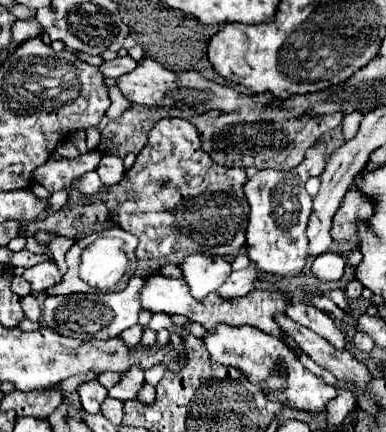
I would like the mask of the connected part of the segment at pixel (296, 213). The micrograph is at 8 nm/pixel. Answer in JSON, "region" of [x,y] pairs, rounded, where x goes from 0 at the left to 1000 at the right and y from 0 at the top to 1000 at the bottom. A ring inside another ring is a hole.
{"region":[[[821,331],[790,359],[790,368],[749,396],[687,391],[666,396],[630,428],[635,461],[650,479],[640,521],[640,590],[671,627],[707,632],[718,641],[764,641],[790,618],[795,600],[795,549],[790,525],[806,498],[806,456],[790,442],[790,419],[826,405],[842,387],[842,336]]]}

